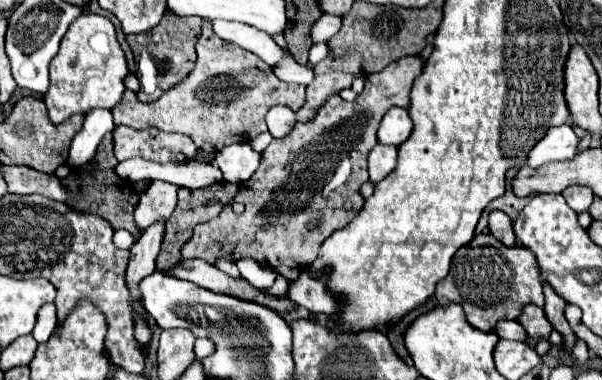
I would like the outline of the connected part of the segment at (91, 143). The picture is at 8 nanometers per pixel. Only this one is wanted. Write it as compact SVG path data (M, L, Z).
M97 108L97 110L87 112L81 132L77 132L73 142L71 142L67 164L71 168L79 168L79 166L89 164L93 160L93 156L95 156L95 150L97 150L101 138L107 132L111 132L113 128L115 128L115 124L113 124L111 110Z

